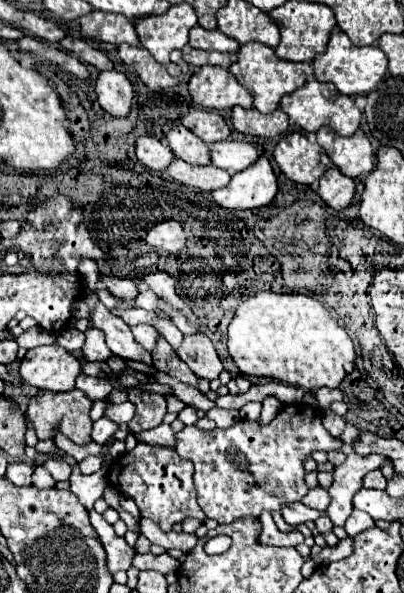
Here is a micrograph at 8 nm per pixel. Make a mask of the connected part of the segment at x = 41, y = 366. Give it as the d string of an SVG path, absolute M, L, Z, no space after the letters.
M58 344L32 348L20 362L22 380L40 390L72 390L74 380L80 376L80 372L80 360Z

